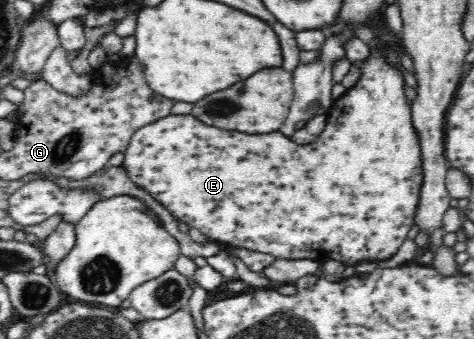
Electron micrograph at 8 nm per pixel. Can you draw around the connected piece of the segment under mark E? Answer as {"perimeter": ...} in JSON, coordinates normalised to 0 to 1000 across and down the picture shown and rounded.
{"perimeter":[[[783,147],[774,174],[749,189],[757,198],[762,227],[745,257],[728,268],[719,289],[705,295],[690,336],[686,381],[669,404],[669,422],[635,431],[618,419],[614,407],[601,404],[589,383],[551,398],[496,392],[496,386],[458,381],[458,375],[445,375],[445,369],[416,357],[411,342],[403,336],[363,336],[289,381],[270,440],[264,442],[257,490],[266,499],[276,531],[327,590],[335,590],[338,605],[344,605],[350,622],[357,622],[373,643],[378,658],[386,652],[386,658],[420,676],[428,690],[462,717],[565,746],[580,755],[580,764],[646,764],[675,779],[694,770],[694,764],[705,764],[707,770],[719,770],[738,796],[770,767],[800,773],[823,761],[831,746],[838,746],[844,723],[859,702],[859,684],[867,676],[878,640],[892,534],[888,445],[884,445],[886,422],[880,416],[880,392],[871,381],[871,351],[867,351],[869,304],[859,295],[859,280],[854,280],[857,245],[846,209],[812,177],[812,162],[804,147]]]}

